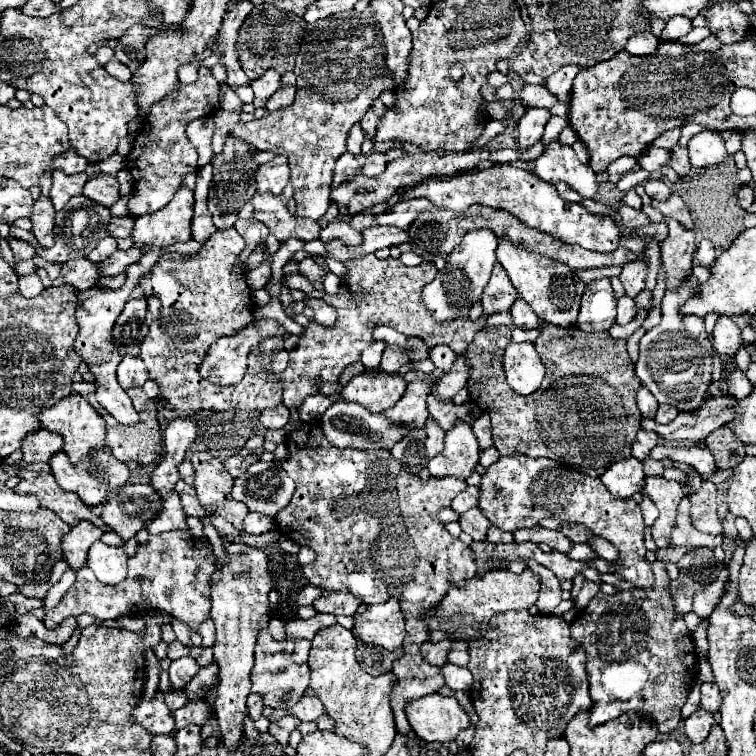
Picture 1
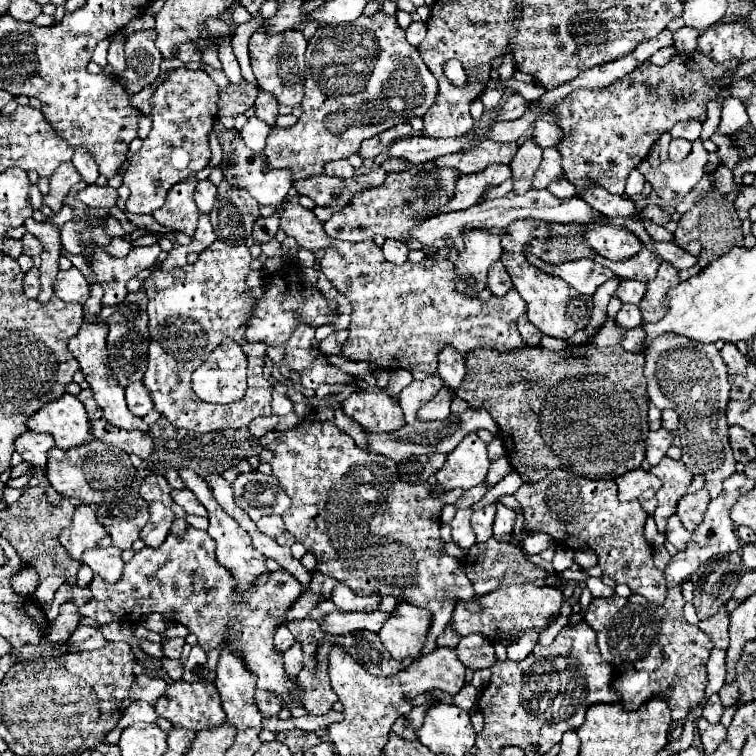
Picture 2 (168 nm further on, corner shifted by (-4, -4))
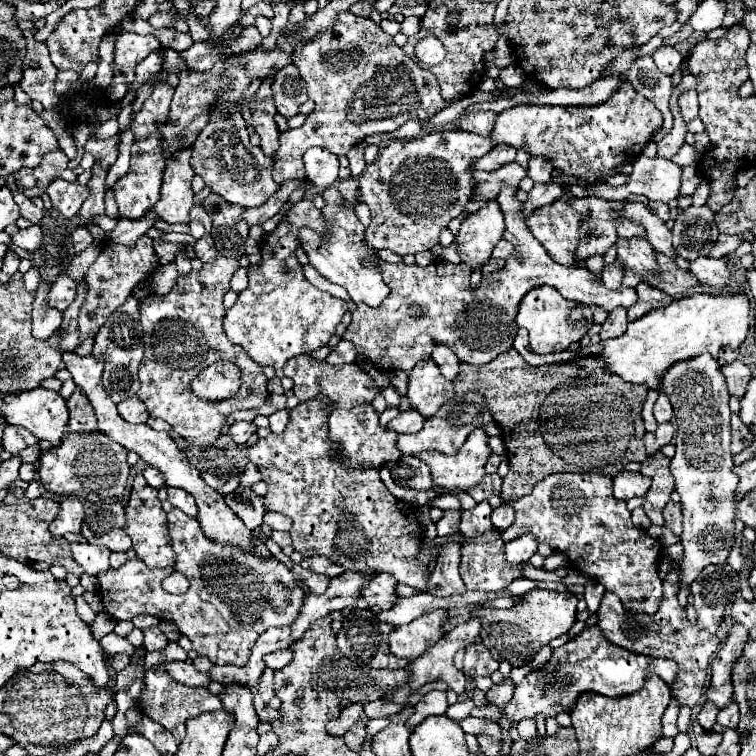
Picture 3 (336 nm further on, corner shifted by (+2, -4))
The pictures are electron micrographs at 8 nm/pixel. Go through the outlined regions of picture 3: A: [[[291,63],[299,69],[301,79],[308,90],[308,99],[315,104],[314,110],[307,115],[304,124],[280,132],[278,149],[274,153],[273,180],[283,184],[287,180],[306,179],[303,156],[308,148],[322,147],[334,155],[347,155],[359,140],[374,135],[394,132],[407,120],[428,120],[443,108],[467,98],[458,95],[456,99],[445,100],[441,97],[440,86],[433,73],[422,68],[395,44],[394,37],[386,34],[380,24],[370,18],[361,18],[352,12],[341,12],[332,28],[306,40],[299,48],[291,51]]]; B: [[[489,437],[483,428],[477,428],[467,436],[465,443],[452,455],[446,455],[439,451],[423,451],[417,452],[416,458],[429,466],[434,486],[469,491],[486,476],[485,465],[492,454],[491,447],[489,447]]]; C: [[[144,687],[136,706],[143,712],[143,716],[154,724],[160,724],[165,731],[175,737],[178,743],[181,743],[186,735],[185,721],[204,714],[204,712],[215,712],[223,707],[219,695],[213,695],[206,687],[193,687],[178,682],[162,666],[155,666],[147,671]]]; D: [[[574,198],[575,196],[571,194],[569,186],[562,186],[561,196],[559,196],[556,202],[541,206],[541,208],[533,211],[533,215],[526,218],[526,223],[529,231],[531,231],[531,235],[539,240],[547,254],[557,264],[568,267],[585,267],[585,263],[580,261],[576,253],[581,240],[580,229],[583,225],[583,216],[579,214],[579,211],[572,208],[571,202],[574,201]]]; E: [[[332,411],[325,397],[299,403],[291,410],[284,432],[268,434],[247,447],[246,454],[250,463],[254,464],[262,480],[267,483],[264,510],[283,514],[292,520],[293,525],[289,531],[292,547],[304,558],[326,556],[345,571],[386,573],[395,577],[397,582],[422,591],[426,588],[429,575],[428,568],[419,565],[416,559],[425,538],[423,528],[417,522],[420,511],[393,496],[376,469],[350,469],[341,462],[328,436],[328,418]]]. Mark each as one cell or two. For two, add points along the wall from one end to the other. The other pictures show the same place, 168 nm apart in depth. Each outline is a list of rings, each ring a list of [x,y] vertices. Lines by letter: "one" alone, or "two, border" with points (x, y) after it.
A: one
B: one
C: one
D: one
E: one

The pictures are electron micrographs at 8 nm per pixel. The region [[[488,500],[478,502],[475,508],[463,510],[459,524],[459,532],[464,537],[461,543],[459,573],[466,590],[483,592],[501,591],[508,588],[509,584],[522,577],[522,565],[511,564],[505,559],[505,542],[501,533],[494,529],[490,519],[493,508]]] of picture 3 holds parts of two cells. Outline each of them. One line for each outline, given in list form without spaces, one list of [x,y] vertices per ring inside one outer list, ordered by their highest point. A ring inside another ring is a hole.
[[[488,500],[478,502],[475,508],[463,510],[459,524],[459,532],[464,539],[472,539],[494,529],[490,519],[493,508]]]
[[[496,529],[472,539],[464,539],[461,543],[459,573],[466,590],[478,590],[483,592],[501,591],[508,588],[509,584],[522,577],[522,565],[511,564],[505,559],[505,542],[502,540],[501,533]]]

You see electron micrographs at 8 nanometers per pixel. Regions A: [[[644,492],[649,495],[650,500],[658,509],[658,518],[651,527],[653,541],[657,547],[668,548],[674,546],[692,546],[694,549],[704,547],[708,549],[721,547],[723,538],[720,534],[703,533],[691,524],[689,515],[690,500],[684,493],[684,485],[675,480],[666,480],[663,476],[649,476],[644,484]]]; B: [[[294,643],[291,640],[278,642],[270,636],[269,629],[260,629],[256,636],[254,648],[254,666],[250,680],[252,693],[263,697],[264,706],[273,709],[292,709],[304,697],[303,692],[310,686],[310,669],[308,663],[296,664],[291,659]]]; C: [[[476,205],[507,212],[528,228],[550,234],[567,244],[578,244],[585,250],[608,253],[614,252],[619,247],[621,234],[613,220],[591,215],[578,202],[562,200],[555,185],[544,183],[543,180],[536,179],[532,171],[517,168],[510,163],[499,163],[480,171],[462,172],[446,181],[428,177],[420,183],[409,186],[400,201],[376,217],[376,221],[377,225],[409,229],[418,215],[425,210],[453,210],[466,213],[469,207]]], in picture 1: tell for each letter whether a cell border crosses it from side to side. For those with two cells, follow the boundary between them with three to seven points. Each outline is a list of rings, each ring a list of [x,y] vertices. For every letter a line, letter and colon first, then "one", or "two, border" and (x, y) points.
A: two, border (686, 496), (681, 499), (676, 507), (674, 525), (670, 533), (670, 542), (672, 544)
B: one
C: two, border (400, 201), (413, 197), (423, 197), (438, 208)

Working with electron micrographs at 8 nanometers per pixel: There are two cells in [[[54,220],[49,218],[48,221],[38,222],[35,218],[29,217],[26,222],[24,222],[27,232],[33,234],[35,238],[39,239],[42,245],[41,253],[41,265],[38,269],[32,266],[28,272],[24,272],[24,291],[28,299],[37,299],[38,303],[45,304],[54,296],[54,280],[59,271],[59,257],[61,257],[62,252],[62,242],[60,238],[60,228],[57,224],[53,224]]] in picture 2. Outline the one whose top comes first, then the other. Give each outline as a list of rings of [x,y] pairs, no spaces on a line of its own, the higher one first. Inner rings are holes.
[[[29,217],[24,222],[27,232],[39,239],[43,248],[40,255],[41,265],[38,267],[42,289],[38,298],[36,298],[40,304],[45,304],[54,296],[54,280],[58,272],[60,272],[59,257],[61,257],[62,252],[60,228],[57,227],[57,224],[53,223],[54,220],[51,218],[45,222],[38,222],[32,217]]]
[[[32,266],[28,272],[24,272],[24,291],[28,299],[38,298],[42,286],[40,282],[40,270]]]

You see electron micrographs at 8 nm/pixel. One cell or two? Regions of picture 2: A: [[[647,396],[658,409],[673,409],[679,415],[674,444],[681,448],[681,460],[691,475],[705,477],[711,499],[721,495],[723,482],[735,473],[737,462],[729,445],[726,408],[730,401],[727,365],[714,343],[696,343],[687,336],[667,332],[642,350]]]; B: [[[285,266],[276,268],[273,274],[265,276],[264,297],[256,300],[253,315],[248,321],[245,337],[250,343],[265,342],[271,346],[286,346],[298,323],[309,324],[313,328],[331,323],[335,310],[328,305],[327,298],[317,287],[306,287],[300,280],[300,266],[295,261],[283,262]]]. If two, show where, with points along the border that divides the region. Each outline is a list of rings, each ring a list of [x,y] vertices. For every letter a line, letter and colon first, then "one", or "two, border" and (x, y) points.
A: one
B: one

